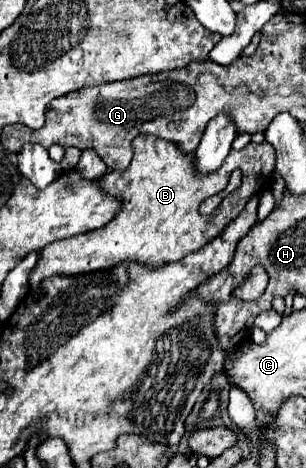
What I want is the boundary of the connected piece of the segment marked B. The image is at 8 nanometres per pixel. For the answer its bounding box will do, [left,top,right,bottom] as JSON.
[30,135,276,289]

